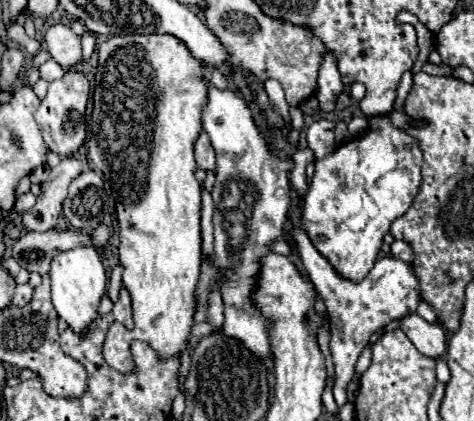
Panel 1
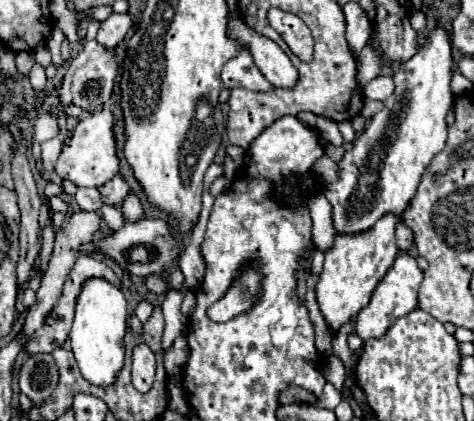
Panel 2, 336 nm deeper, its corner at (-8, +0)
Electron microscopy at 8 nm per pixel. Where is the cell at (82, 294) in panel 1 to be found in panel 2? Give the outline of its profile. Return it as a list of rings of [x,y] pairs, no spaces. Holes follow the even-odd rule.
[[[88,279],[80,291],[80,297],[76,303],[76,317],[74,317],[72,331],[70,331],[72,353],[74,353],[78,369],[86,381],[90,381],[92,385],[98,385],[98,387],[108,387],[116,381],[118,371],[124,367],[126,329],[128,329],[128,303],[126,303],[122,291],[118,287],[114,287],[112,283],[108,283],[106,279]]]

